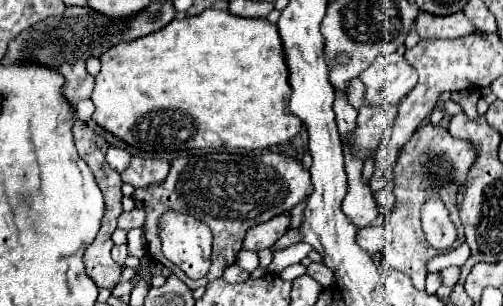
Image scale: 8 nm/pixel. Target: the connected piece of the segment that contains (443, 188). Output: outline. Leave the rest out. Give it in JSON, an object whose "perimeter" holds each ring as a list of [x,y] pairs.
{"perimeter":[[[432,124],[420,126],[412,134],[412,138],[408,140],[408,144],[402,148],[402,152],[398,156],[398,162],[396,162],[396,168],[394,168],[396,202],[394,202],[394,208],[384,214],[386,230],[388,230],[388,234],[392,234],[392,240],[390,240],[388,246],[384,246],[380,256],[382,256],[384,264],[394,266],[396,270],[402,270],[404,274],[408,274],[418,290],[424,290],[424,278],[428,274],[426,262],[432,256],[442,254],[440,250],[432,248],[426,242],[426,236],[424,236],[422,226],[420,226],[420,208],[430,196],[438,194],[442,198],[442,202],[446,204],[450,220],[452,220],[452,224],[456,226],[456,232],[458,232],[458,238],[452,244],[452,248],[460,246],[464,242],[464,228],[462,228],[460,218],[458,218],[456,194],[460,190],[460,182],[464,182],[474,160],[476,160],[476,150],[474,150],[472,142],[452,138],[452,134],[448,134],[448,128],[432,126]]]}

